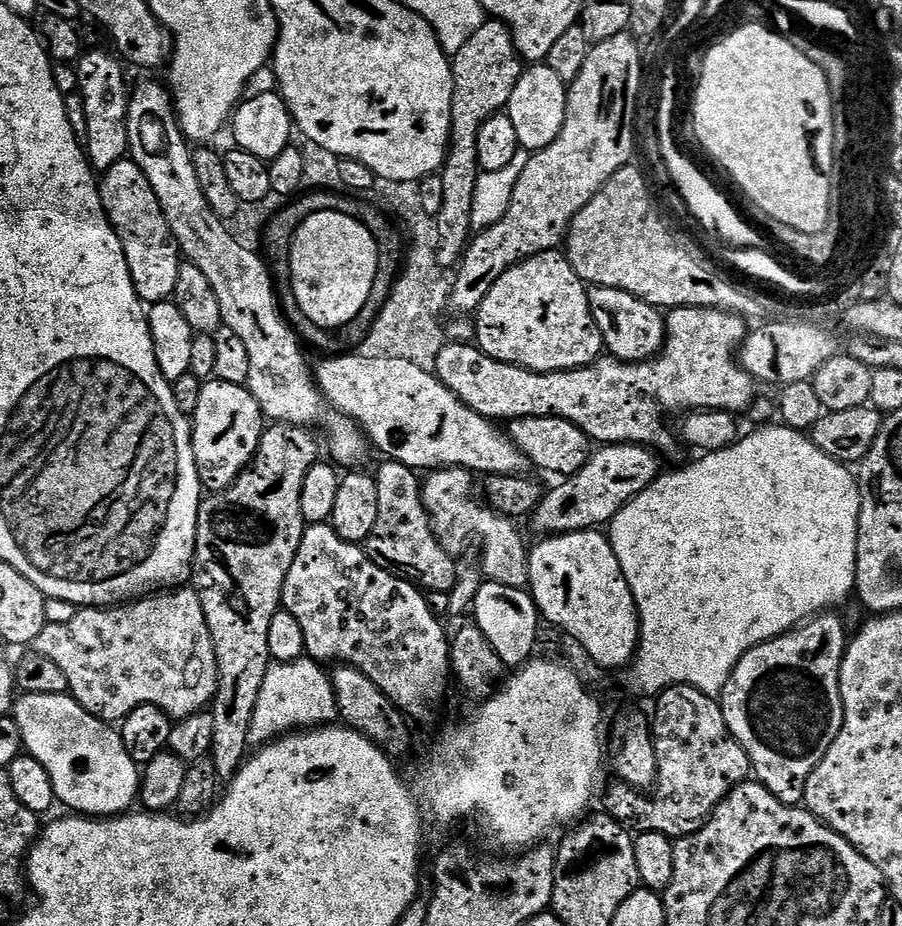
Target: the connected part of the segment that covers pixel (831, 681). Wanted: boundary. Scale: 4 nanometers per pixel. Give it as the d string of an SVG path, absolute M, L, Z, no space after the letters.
M836 614L813 616L791 632L751 648L736 663L736 669L718 697L728 733L738 742L738 746L742 746L742 750L746 750L755 779L784 804L796 806L803 801L804 787L810 774L814 774L818 762L826 758L826 750L834 746L834 738L838 738L838 730L842 730L844 711L840 667L849 637L844 636L843 622L832 615Z

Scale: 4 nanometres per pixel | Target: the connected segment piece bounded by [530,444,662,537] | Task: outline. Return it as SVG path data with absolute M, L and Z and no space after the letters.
M610 444L593 451L582 470L561 479L557 488L549 487L545 491L542 502L530 517L533 530L546 537L560 536L564 532L600 530L611 525L618 510L661 475L662 467L656 456L653 449L643 444Z

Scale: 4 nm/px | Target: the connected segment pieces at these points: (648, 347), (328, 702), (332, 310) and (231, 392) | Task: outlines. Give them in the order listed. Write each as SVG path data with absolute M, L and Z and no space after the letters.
M589 287L588 301L609 357L637 364L640 360L652 359L663 348L665 317L661 309L642 302L642 298L634 298L634 294L626 294L626 290L617 288Z
M311 658L285 664L269 663L266 678L262 678L262 690L258 690L258 706L254 706L254 718L250 722L249 745L263 746L293 730L328 726L337 719L332 678L320 668L323 667Z
M315 212L296 232L290 254L292 289L302 314L320 328L339 330L358 318L378 274L376 240L353 216Z
M213 378L201 383L197 410L191 415L190 423L192 425L192 449L196 460L194 467L200 475L201 485L209 493L215 494L230 487L241 472L251 465L266 427L266 417L264 411L258 406L258 402L254 397L249 394L245 385L231 384Z

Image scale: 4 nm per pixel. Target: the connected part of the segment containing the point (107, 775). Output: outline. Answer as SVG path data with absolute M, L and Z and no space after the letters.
M71 694L21 695L14 704L14 718L27 755L46 766L56 799L68 807L65 809L107 818L121 815L137 803L141 769L126 754L119 731L86 711Z

